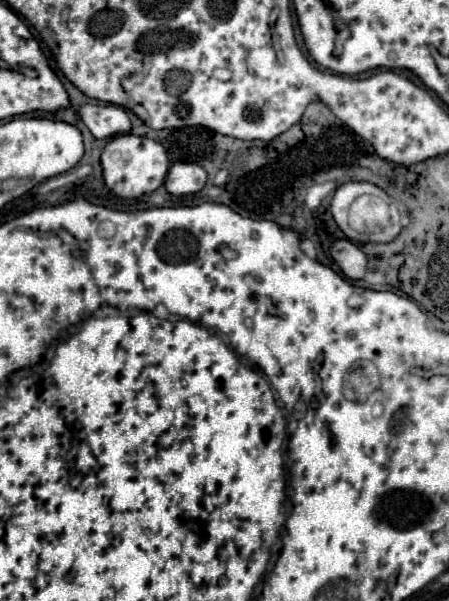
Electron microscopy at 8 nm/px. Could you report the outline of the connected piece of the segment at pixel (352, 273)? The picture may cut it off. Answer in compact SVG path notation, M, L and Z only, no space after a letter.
M333 240L329 244L329 254L333 262L349 280L361 280L367 272L367 256L359 246L349 240Z

